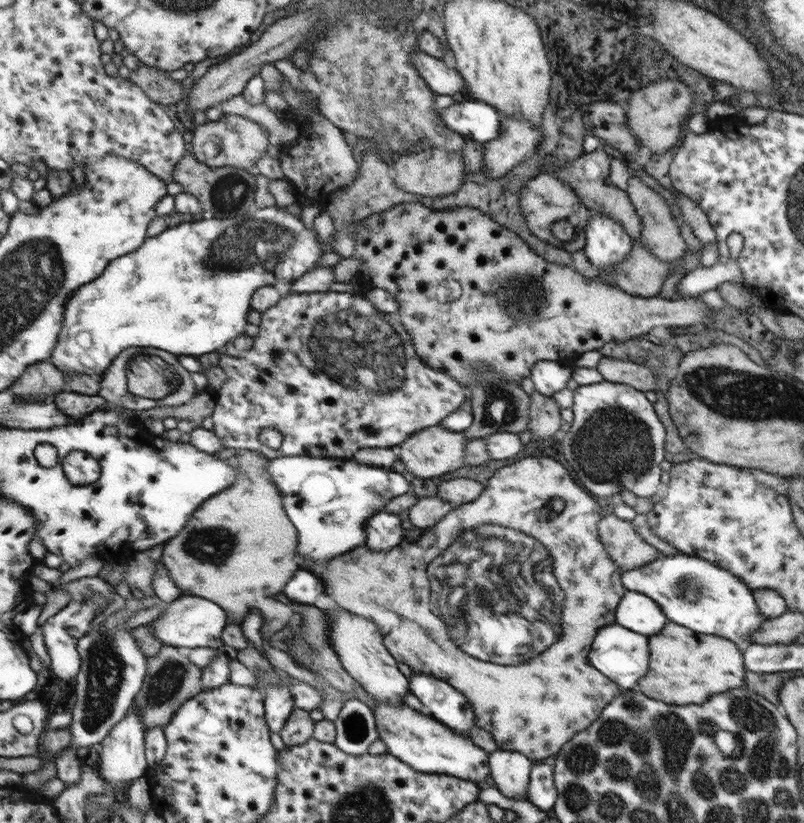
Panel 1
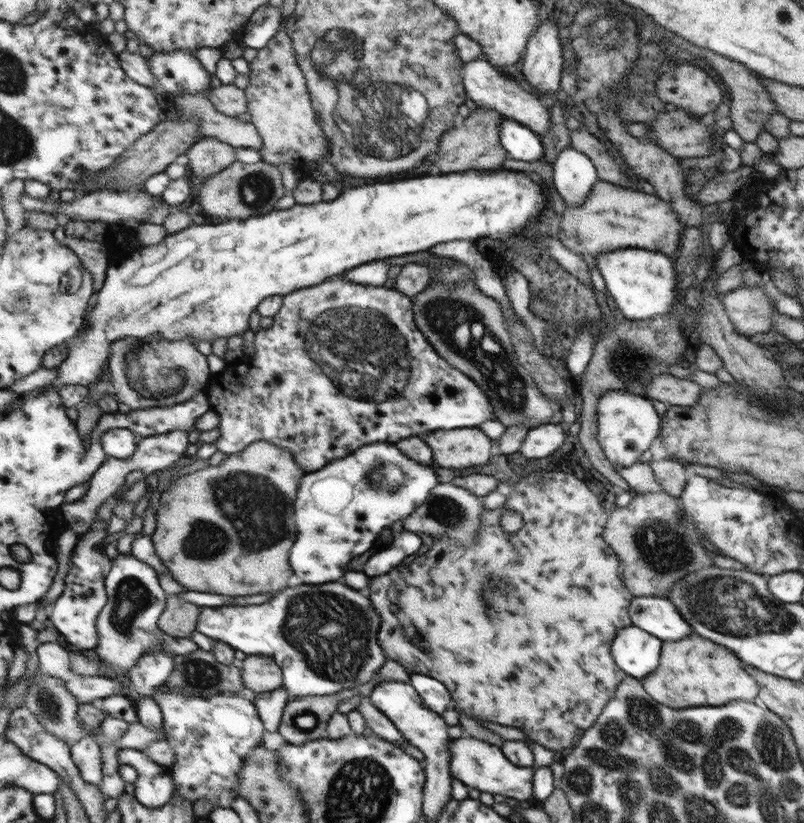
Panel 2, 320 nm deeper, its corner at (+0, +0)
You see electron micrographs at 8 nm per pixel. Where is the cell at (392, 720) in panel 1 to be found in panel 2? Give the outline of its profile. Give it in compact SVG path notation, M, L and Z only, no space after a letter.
M465 736L448 740L448 751L453 782L459 780L467 788L476 788L479 792L489 792L492 795L501 794L503 797L518 801L533 799L533 770L530 767L519 767L513 764L498 746Z

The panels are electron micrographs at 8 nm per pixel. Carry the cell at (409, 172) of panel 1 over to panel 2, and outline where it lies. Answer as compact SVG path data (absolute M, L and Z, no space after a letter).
M476 107L468 116L458 121L456 128L450 128L443 133L438 141L438 150L432 155L432 168L447 172L463 172L463 170L491 170L499 166L505 156L506 150L500 143L499 126L502 114L485 107Z

